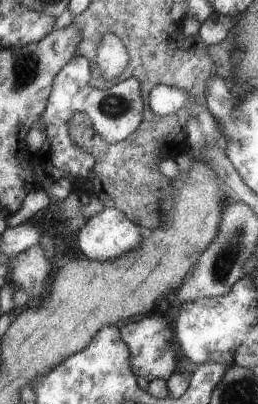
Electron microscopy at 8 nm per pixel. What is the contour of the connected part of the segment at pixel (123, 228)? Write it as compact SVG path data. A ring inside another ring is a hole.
M104 206L95 216L87 220L77 231L75 242L77 249L90 260L102 262L115 261L127 254L128 251L136 250L144 239L143 227L131 219L119 208Z

